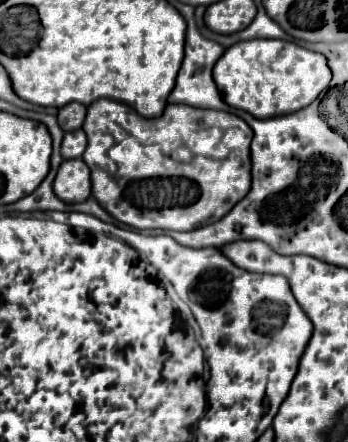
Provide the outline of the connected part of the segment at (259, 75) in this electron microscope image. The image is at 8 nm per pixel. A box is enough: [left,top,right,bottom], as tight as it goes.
[213,39,331,119]

